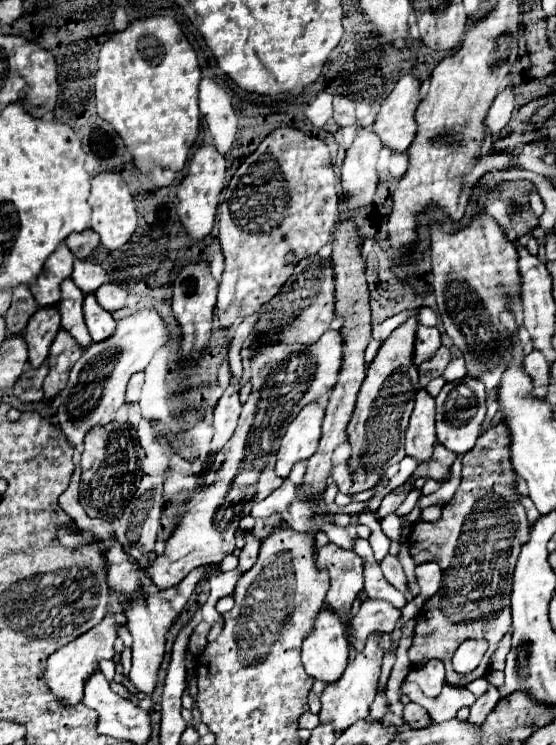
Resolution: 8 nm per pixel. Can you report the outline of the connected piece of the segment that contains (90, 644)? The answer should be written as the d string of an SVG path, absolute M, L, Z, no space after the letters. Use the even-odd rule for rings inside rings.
M113 600L111 612L105 614L101 624L97 624L95 628L91 628L83 636L75 638L73 642L61 646L59 650L55 650L47 658L43 680L45 680L47 688L49 688L49 692L57 698L59 704L63 704L65 708L75 708L83 700L83 686L85 686L85 682L89 680L89 676L93 676L99 670L99 662L105 656L115 656L113 642L117 638L117 634L115 634L115 626L117 624L125 624L125 616L121 616L121 604L117 604L117 600Z

